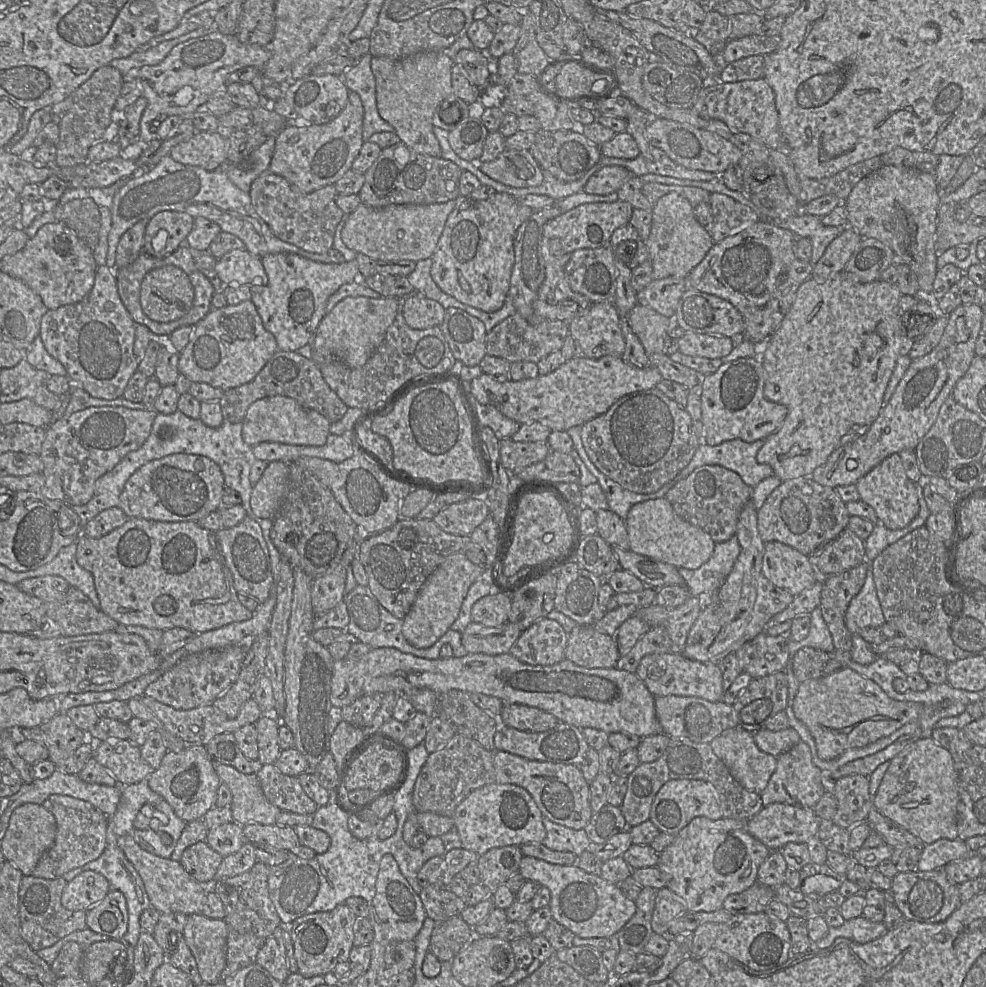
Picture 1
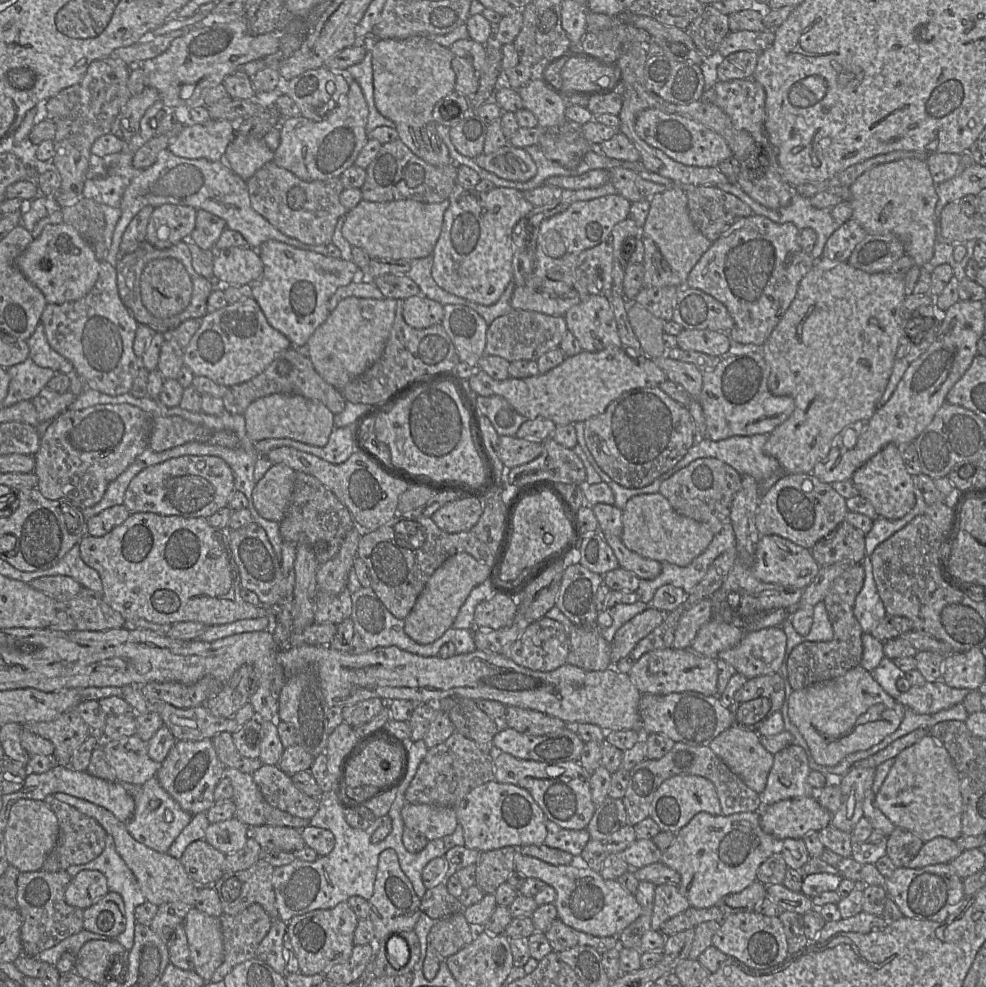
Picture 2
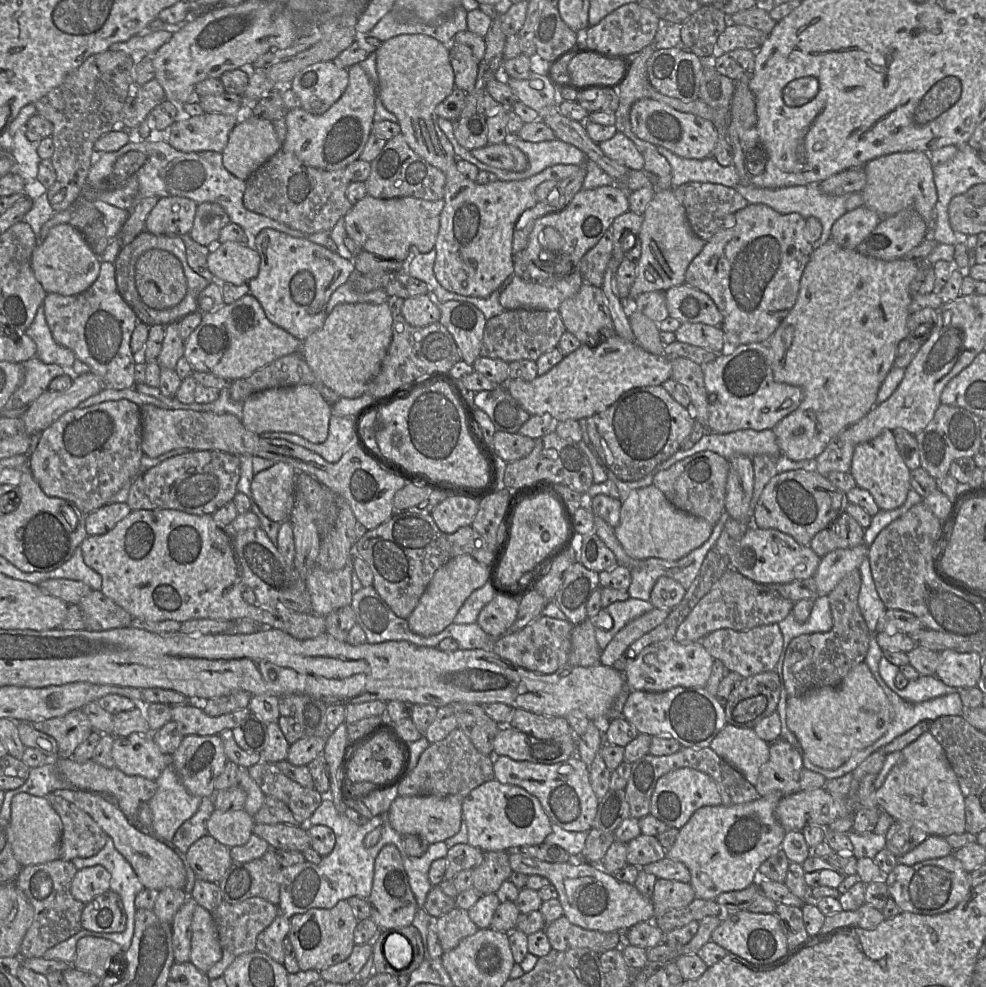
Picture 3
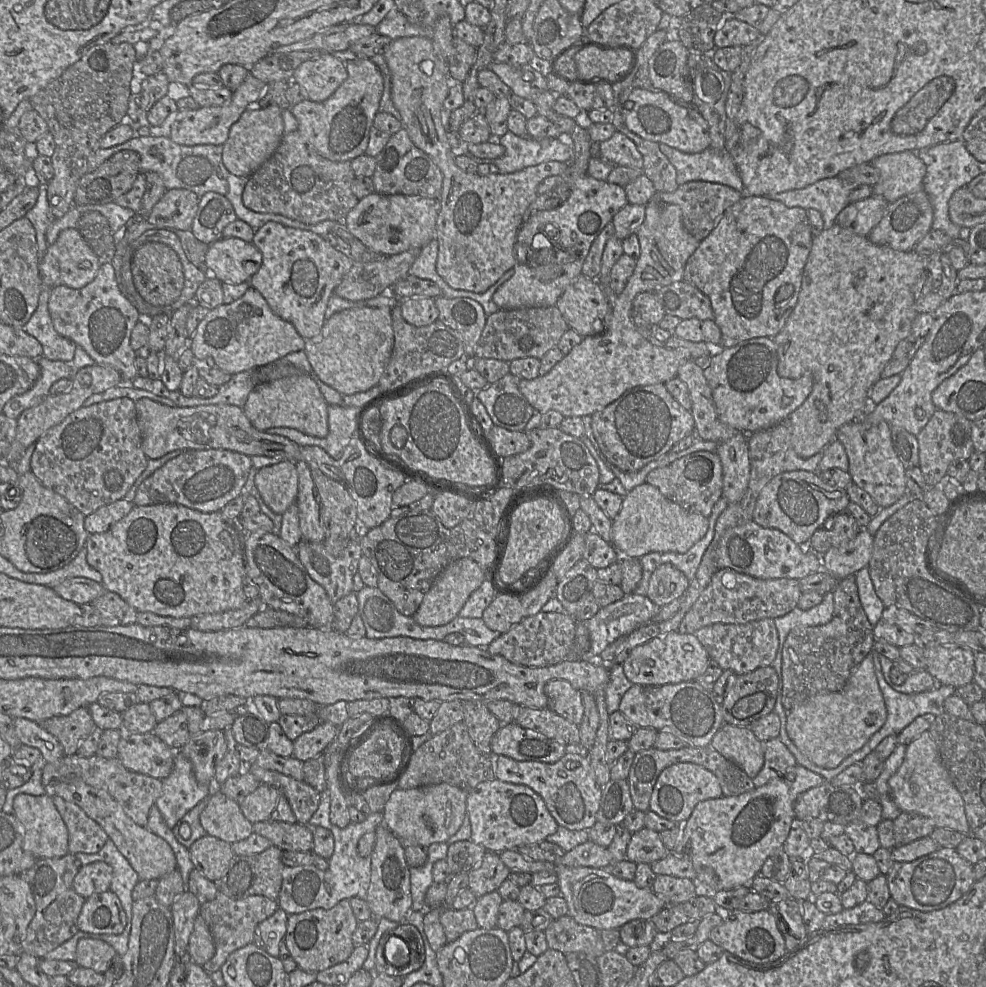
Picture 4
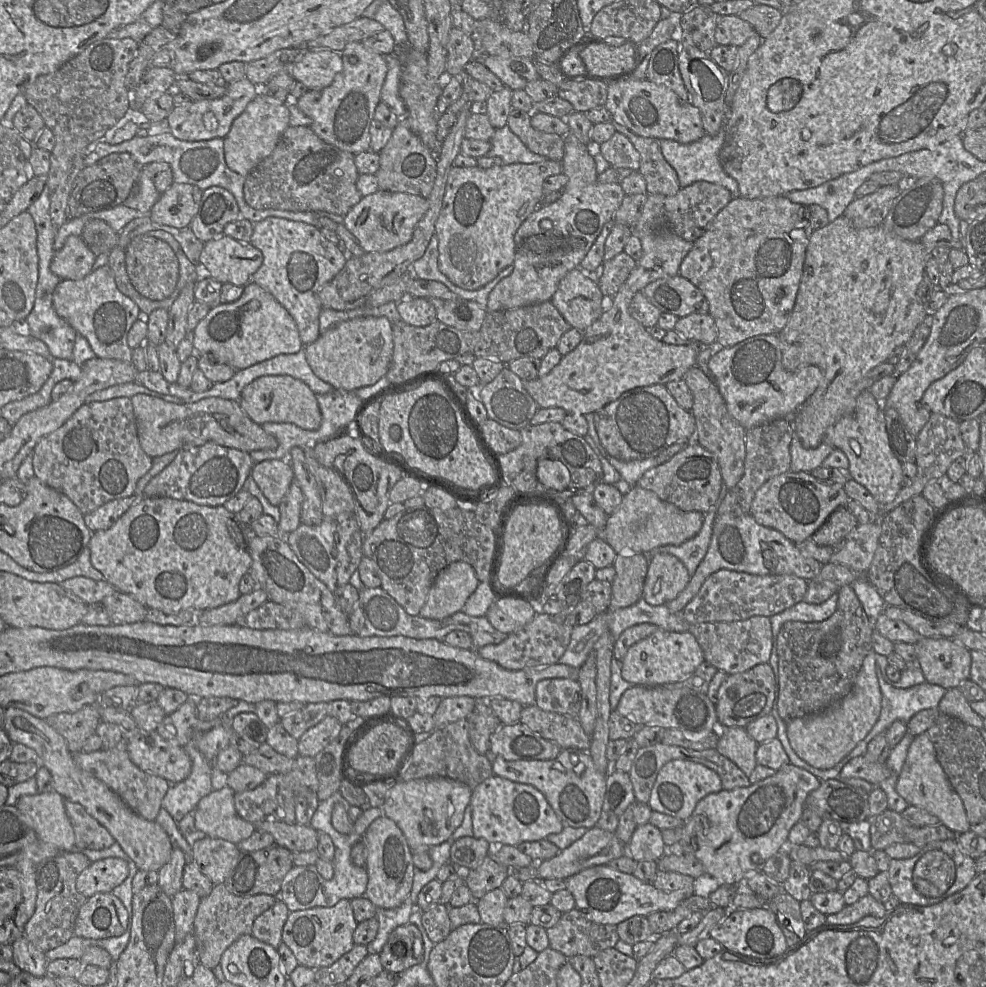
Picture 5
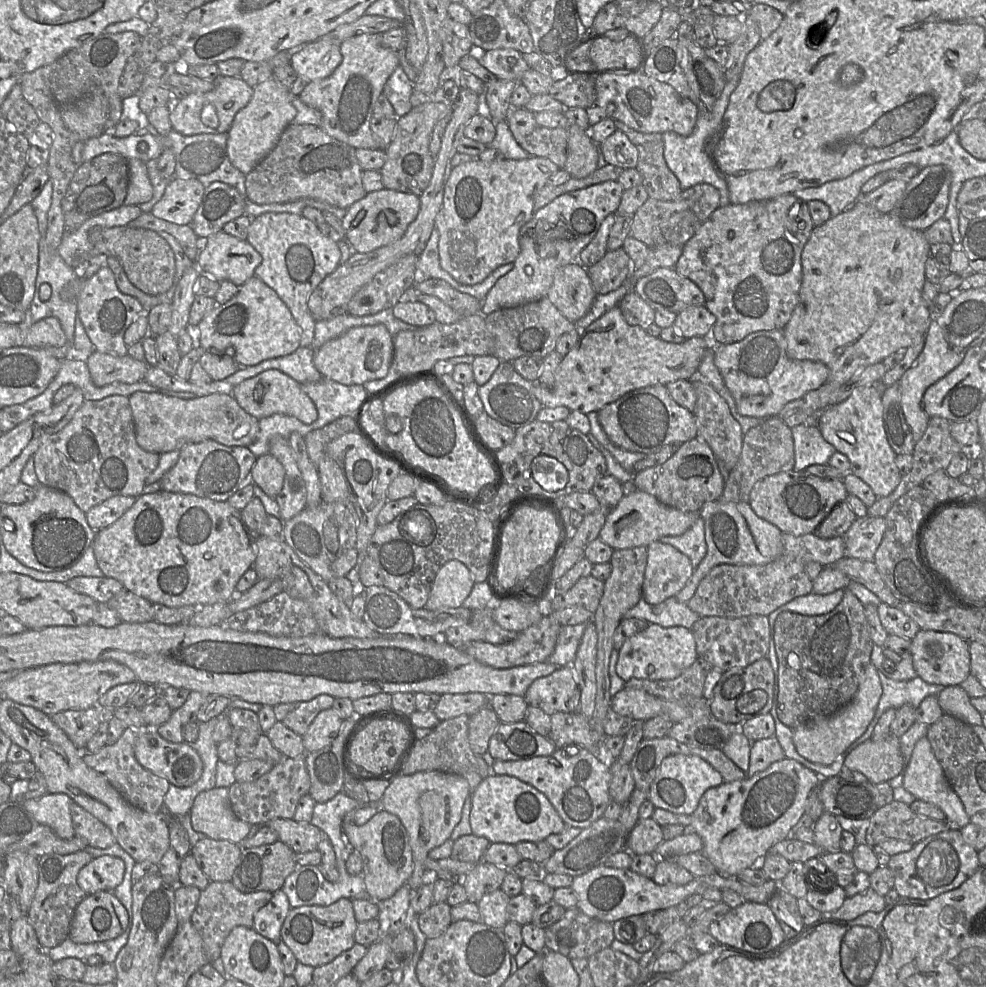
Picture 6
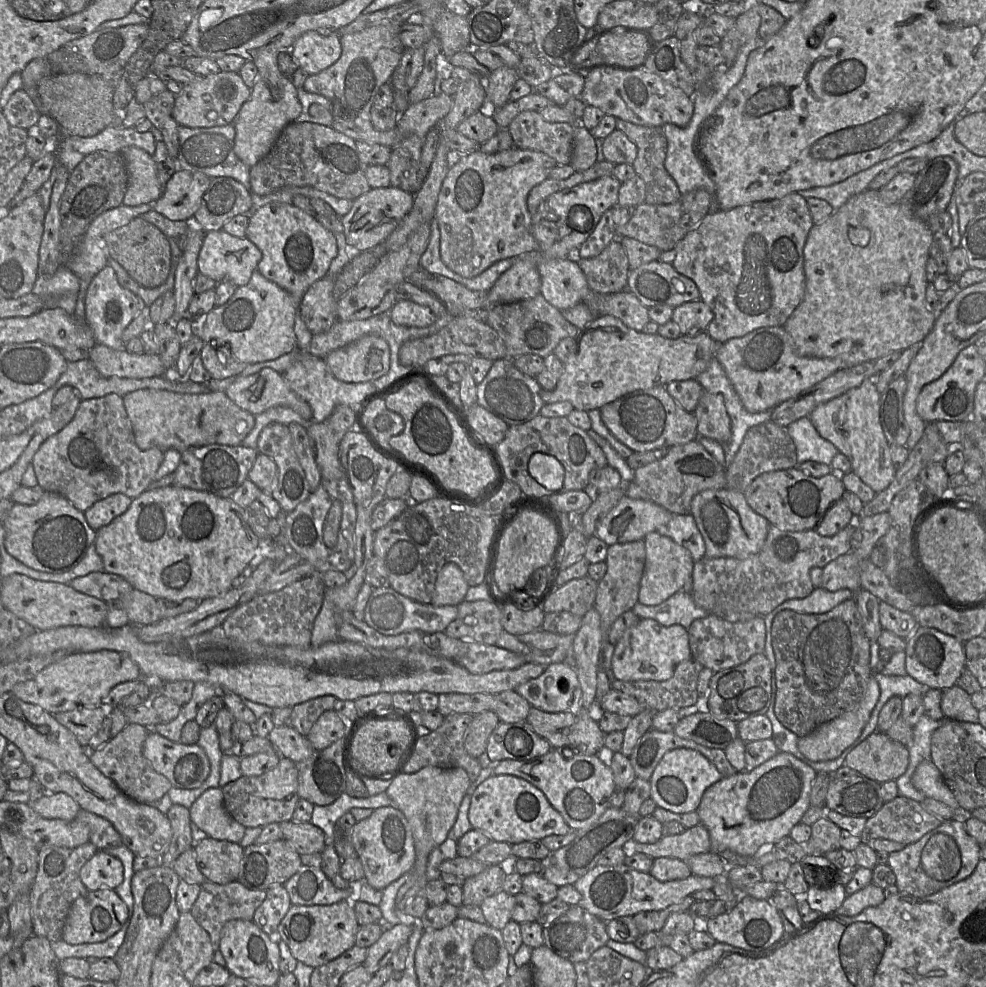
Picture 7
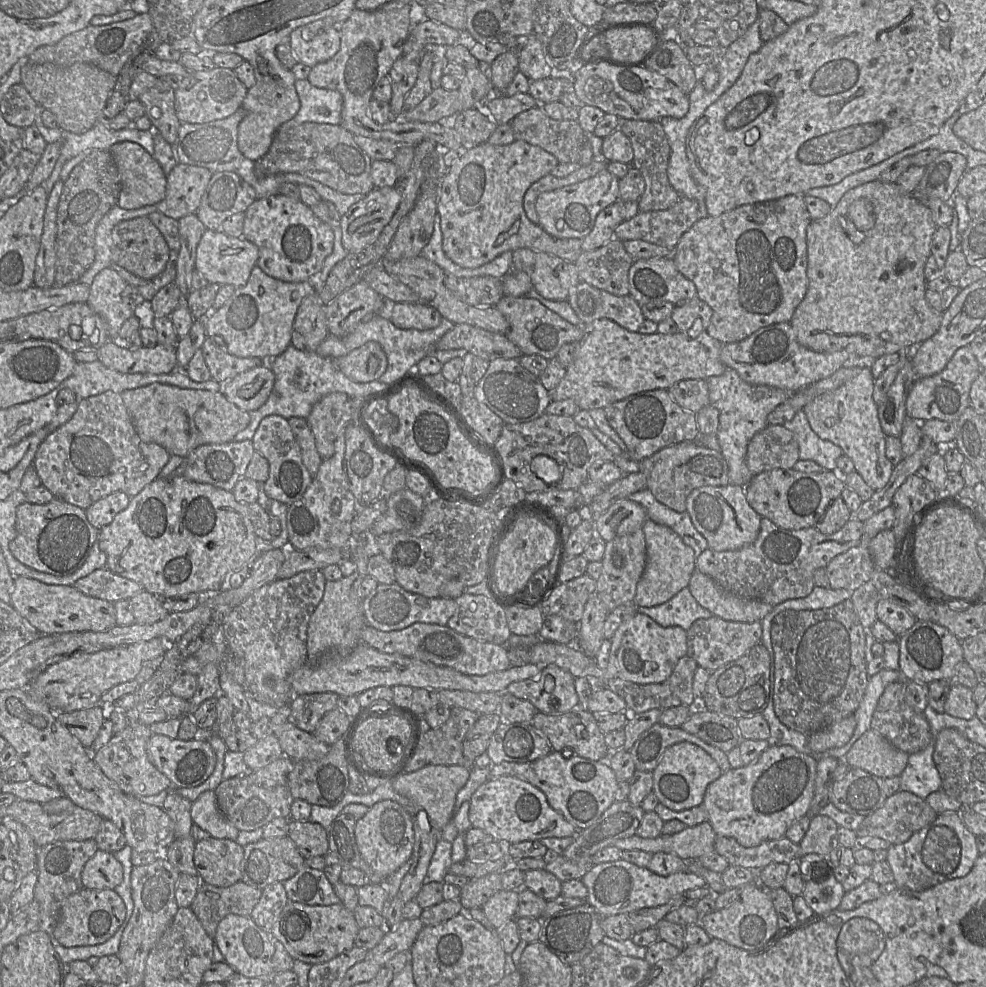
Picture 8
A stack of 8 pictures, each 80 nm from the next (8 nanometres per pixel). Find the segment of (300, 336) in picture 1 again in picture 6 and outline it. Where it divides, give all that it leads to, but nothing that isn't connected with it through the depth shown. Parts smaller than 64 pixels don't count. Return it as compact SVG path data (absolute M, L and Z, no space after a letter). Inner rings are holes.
M266 212L252 218L247 241L262 256L254 276L272 288L288 307L301 328L300 346L311 346L316 321L308 309L307 300L320 282L340 264L341 252L337 243L324 236L317 225L302 214L284 212Z

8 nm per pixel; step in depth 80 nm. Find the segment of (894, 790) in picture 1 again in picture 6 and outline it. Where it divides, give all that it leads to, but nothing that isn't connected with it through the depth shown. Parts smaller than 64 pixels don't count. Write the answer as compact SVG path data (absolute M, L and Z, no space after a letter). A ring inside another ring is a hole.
M927 736L922 737L915 744L910 761L905 770L903 787L914 795L916 800L922 800L939 807L945 813L946 821L951 827L961 830L962 827L970 822L970 817L967 815L961 799L947 780Z

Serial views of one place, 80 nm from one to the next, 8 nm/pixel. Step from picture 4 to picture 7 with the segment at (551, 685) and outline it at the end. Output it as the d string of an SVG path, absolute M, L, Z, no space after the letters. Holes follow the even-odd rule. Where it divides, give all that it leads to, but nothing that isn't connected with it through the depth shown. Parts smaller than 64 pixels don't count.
M553 663L535 679L518 685L515 691L533 708L544 712L577 712L582 708L582 690L576 670L568 663Z

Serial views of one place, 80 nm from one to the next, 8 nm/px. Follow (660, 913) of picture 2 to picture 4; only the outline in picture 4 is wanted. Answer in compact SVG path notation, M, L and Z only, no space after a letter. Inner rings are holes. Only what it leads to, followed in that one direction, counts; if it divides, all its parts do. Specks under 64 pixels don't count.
M656 875L652 891L666 905L681 904L697 896L696 886L692 880L670 875Z

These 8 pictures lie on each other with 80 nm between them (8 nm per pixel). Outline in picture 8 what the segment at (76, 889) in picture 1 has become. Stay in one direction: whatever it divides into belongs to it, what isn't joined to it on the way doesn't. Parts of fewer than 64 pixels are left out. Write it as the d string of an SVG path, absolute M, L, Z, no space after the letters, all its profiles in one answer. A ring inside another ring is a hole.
M98 849L85 863L81 880L87 889L113 890L123 880L123 866L113 853Z

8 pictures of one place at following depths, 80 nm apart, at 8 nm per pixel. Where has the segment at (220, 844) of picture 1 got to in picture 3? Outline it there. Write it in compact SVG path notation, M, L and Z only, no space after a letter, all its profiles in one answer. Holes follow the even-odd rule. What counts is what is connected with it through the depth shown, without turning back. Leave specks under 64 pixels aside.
M215 809L207 821L210 836L232 848L247 843L253 833L254 819L244 809L220 811Z

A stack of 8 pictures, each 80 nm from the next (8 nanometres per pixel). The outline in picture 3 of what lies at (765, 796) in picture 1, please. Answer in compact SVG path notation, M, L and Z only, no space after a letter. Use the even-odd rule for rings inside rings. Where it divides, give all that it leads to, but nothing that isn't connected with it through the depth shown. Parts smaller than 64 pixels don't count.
M782 738L769 745L770 756L762 765L755 789L760 796L780 791L784 796L800 790L803 766L801 754Z

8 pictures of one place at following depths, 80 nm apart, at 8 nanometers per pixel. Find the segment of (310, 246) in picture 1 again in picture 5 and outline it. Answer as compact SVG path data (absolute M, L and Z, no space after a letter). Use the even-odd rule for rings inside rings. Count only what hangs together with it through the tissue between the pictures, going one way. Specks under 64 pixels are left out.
M289 125L273 152L245 177L245 201L257 210L325 211L344 218L349 210L363 197L356 187L356 181L360 174L356 168L354 158L355 154L323 141L309 126Z

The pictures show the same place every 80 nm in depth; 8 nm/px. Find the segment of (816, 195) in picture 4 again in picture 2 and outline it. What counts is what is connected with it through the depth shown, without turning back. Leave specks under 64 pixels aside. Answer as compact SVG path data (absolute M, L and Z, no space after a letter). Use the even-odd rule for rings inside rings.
M795 194L788 206L771 211L781 215L779 223L791 222L801 231L812 228L817 233L817 241L812 250L815 261L822 256L825 245L831 234L842 224L831 215L831 209L815 208L809 198Z

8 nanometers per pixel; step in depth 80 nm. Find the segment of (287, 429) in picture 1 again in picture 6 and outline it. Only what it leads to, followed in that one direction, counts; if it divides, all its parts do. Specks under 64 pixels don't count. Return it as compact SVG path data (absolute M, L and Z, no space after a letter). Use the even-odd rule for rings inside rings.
M276 369L265 370L242 381L235 386L232 396L247 413L257 419L278 413L293 416L305 424L311 424L318 417L314 402L302 390L301 384Z

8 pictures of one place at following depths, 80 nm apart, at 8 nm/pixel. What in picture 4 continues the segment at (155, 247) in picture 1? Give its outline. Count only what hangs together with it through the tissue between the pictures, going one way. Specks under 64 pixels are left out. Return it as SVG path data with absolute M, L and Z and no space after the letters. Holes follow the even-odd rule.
M187 189L167 190L147 220L157 229L191 230L200 199L200 196Z

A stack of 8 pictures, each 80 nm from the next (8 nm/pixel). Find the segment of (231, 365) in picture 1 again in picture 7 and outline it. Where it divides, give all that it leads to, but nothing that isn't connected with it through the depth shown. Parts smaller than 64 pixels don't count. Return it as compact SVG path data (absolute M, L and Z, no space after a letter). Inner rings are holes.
M256 269L246 285L237 287L226 303L215 306L196 324L196 333L214 348L230 347L238 361L254 364L274 360L297 348L294 320L298 311L299 300Z

